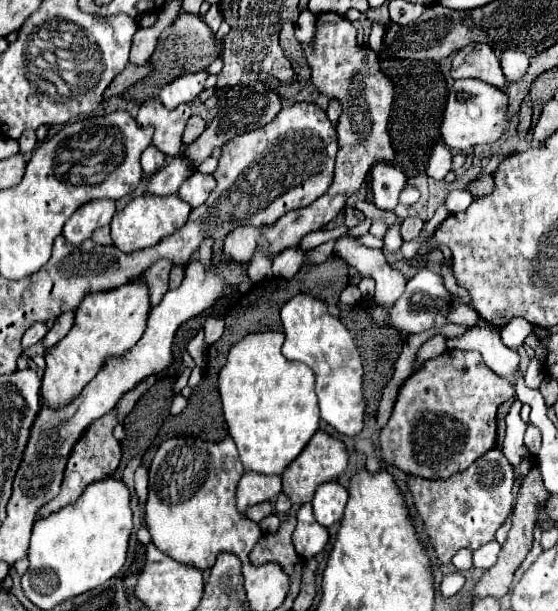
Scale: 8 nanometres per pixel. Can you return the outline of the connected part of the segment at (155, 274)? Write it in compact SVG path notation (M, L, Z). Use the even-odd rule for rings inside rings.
M159 261L155 265L151 265L145 275L141 275L143 281L147 281L147 287L149 287L149 303L151 307L155 307L163 295L167 293L167 283L169 283L169 269L173 265L169 261Z

